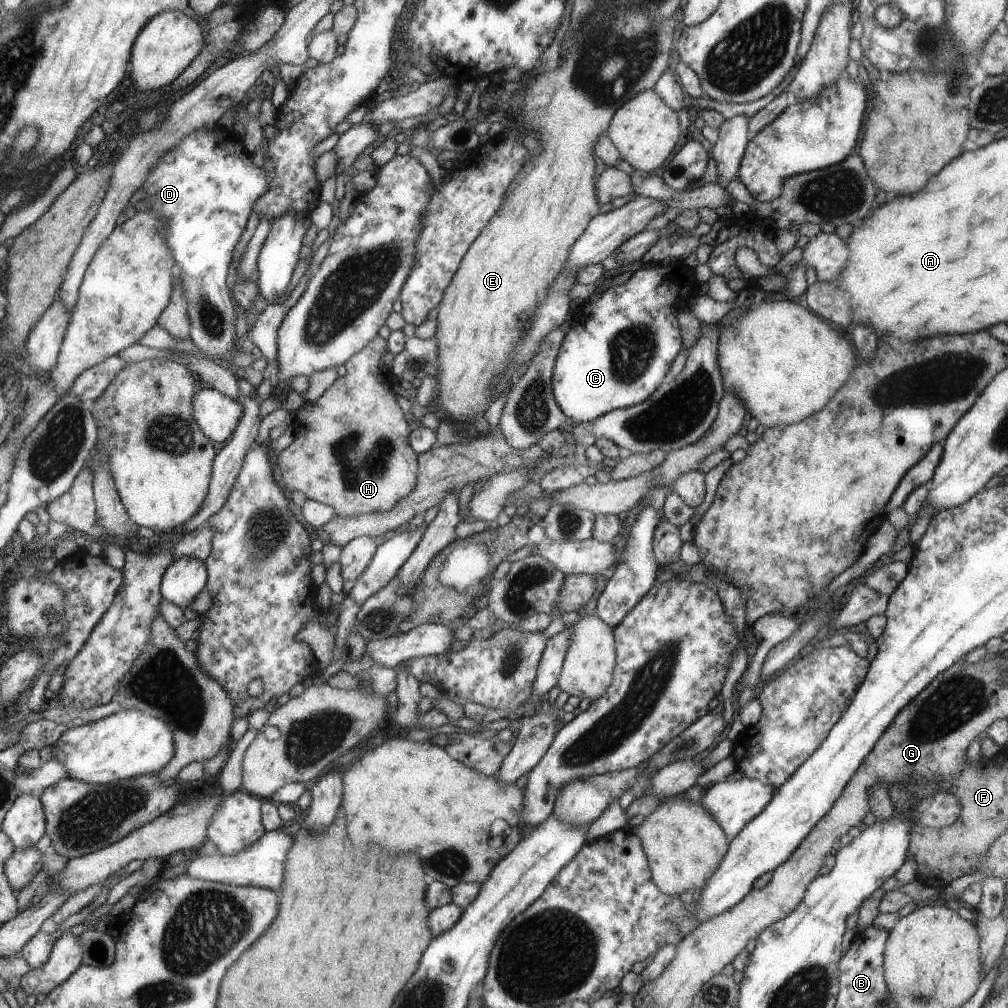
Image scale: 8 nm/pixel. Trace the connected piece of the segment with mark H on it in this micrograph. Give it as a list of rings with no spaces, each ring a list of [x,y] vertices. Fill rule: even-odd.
[[[378,334],[370,344],[346,361],[343,364],[347,370],[345,376],[338,377],[315,402],[304,402],[295,411],[293,442],[276,454],[278,476],[285,489],[290,493],[299,490],[307,499],[330,505],[335,510],[335,517],[390,510],[418,484],[419,460],[416,460],[416,454],[408,444],[410,426],[394,392],[378,382],[378,379],[387,381],[391,376],[390,369],[380,362],[386,350],[387,339]]]

